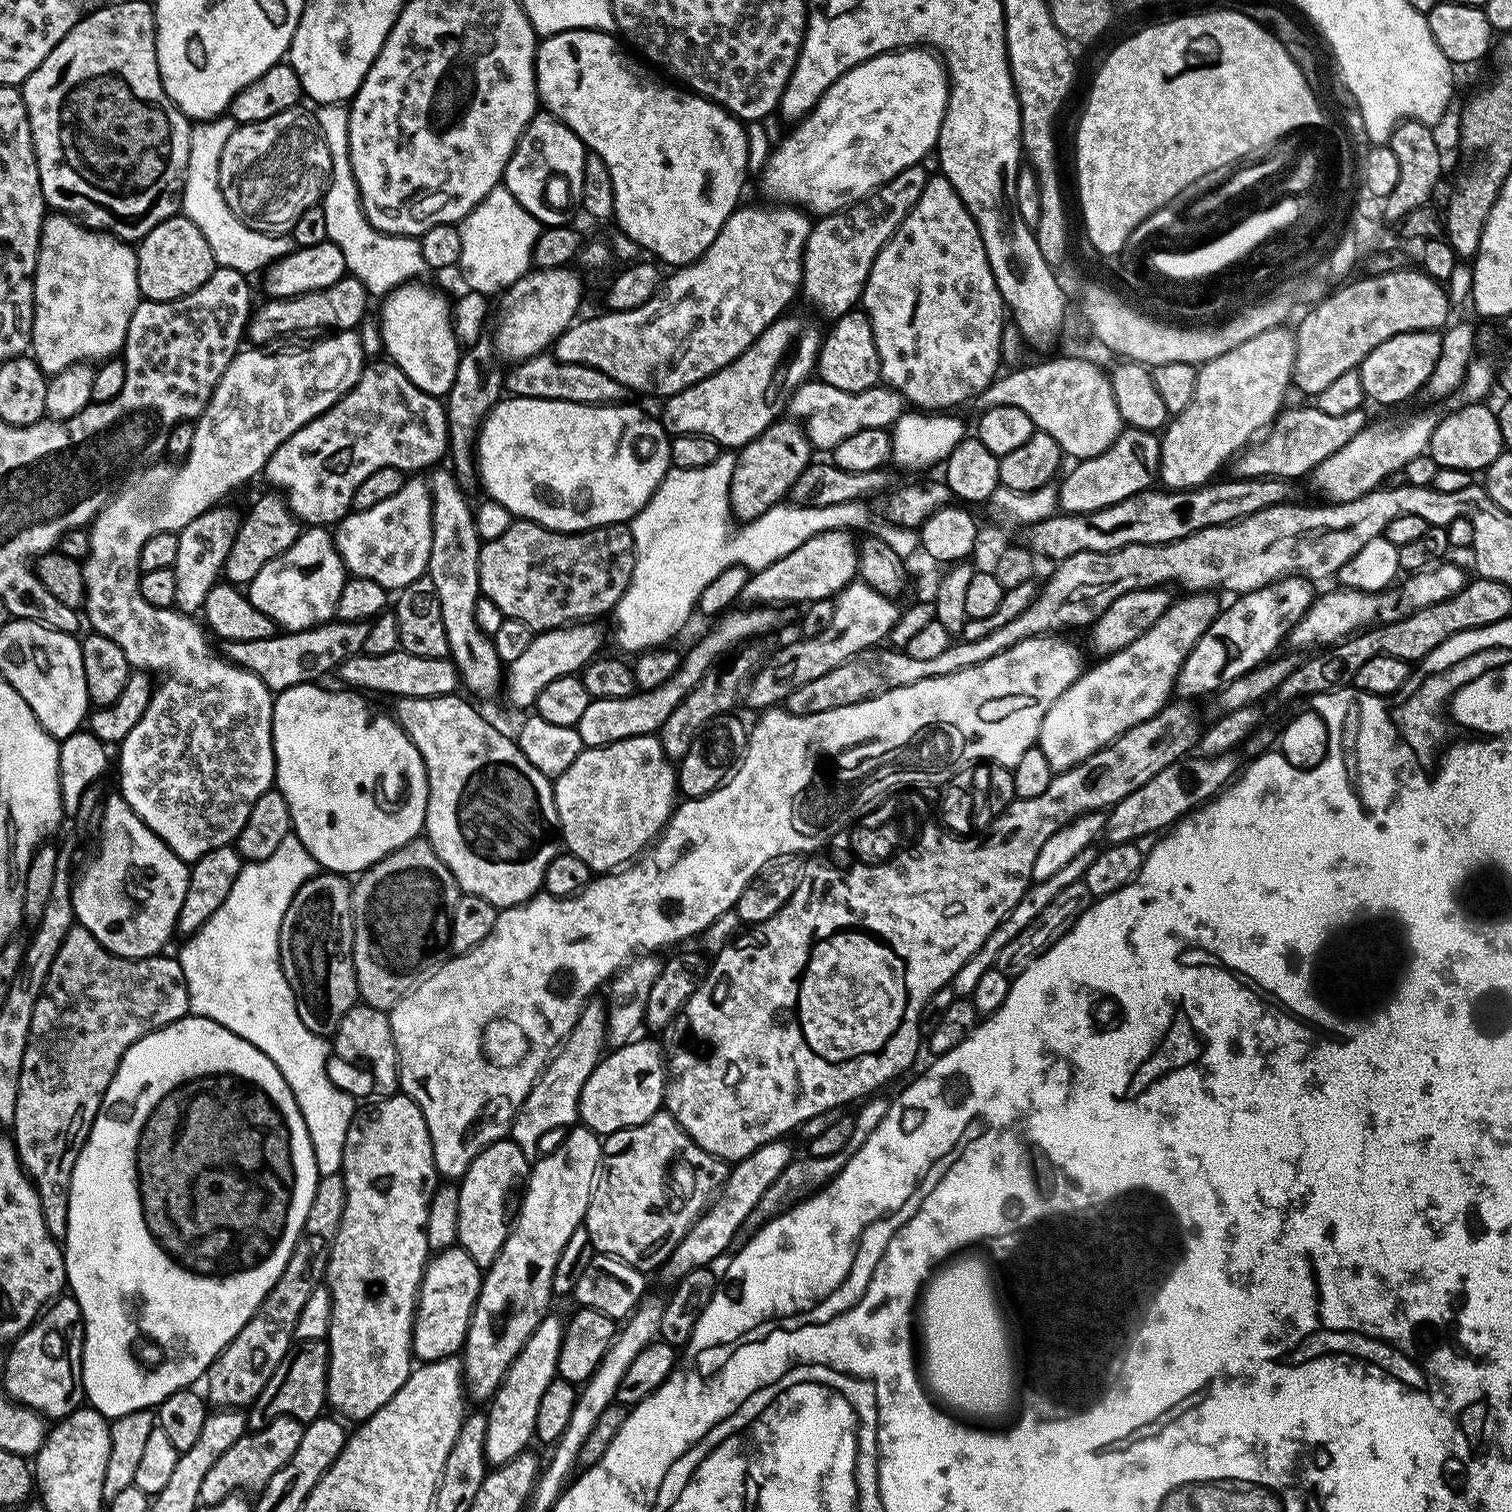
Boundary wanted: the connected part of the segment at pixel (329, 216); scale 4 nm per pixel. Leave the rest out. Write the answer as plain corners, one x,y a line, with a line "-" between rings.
321,105
315,109
314,115
330,150
330,178
322,201
326,214
327,240
342,250
342,258
346,258
348,267
347,275
361,280
365,290
377,298
387,296
400,284
419,281
423,277
420,275
429,271
428,263
422,258
419,239
374,230
362,210
358,186
354,182
354,170
350,166
348,108
343,105

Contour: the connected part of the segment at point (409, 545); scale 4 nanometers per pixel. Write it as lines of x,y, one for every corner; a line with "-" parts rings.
405,479
402,490
378,506
370,506
370,510
351,511
334,528
336,549
342,558
345,569
352,576
370,578
370,582
378,582
378,586
389,590
399,590
419,576
425,575
430,558
430,542
432,541
432,495
428,489
427,479

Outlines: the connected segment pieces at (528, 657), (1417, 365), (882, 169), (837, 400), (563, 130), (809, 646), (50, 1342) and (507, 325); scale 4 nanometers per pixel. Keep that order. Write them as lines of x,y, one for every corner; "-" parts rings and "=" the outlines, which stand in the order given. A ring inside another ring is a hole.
596,622
565,624
562,628
552,628
549,632
537,632
532,637
530,647
506,668
506,692
508,700
516,708
531,709
536,695
554,678
577,675
591,660
597,659
604,644
604,632
=
1436,330
1403,332
1370,350
1358,369
1365,397
1371,403
1373,400
1376,404
1400,404
1419,393
1438,362
1440,338
1441,333
=
913,46
894,52
884,52
880,56
870,58
866,62
854,66
846,74
838,77
830,86
830,90
826,90
826,94
822,94
820,101
808,111
808,115
803,117
795,125
797,128
781,144
777,143
773,147
768,161
764,164
758,176
758,179
760,179
760,188
772,199
769,201
803,208
805,212
815,214
817,217
831,216
833,212
840,212
844,208
851,208
859,200
863,200
871,192
875,192
877,188
881,188
886,182
890,182
890,178
894,178
894,174
898,174
910,166
921,163
925,159
923,156
935,149
936,139
940,136
942,118
944,117
944,111
947,105
948,70
944,66
943,59
935,51
925,50
920,46
=
809,378
798,385
792,392
786,405
786,412
791,419
802,422
808,434
808,441
813,449
831,453
838,442
846,442
850,434
858,434
858,430
874,430
875,428
891,429
899,416
906,411
906,401
887,386
867,388
861,392
838,390
838,386
825,384
819,378
=
537,114
525,126
520,141
512,151
512,157
504,171
503,187
508,188
510,194
514,194
514,198
518,198
521,206
530,214
534,214
534,218
539,220
541,225
568,224
571,216
580,208
585,155
584,143
574,134
574,130
570,130
551,114
=
859,578
843,588
835,597
835,601
834,618
830,618
830,626
822,630
822,634
798,638
793,644
783,645
779,649
781,652
773,660
771,657
752,677
746,693
746,704
756,708
755,710
767,710
783,705
788,696
794,694
800,686
822,678
822,674
830,674
830,670
842,666
842,662
854,658
859,652
887,641
902,613
901,605
896,605
899,603
893,597
883,596
=
64,1294
51,1301
46,1311
30,1325
22,1334
23,1339
32,1340
37,1336
33,1344
24,1348
23,1339
17,1338
11,1341
7,1349
8,1361
6,1370
2,1374
3,1391
15,1403
24,1405
25,1408
33,1408
35,1412
55,1422
63,1416
69,1416
76,1408
85,1403
84,1383
82,1382
82,1350
84,1349
84,1319
78,1302
72,1299
71,1295
=
571,267
530,270
503,293
504,301
500,304
500,321
496,324
496,336
494,335
496,354
501,361
519,362
531,356
547,353
555,345
557,338
567,328
572,327
577,319
576,311
580,308
580,299
584,296
584,284
580,281
579,274
572,271

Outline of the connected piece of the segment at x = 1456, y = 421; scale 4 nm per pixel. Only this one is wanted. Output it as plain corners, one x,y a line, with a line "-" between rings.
1464,402
1461,408
1453,410
1449,416
1440,416
1436,421
1436,429
1428,443
1427,455
1434,458
1437,468
1449,468
1450,470
1466,470
1473,474
1483,473
1505,451
1502,430
1498,426
1498,418
1493,409
1487,408
1484,402

